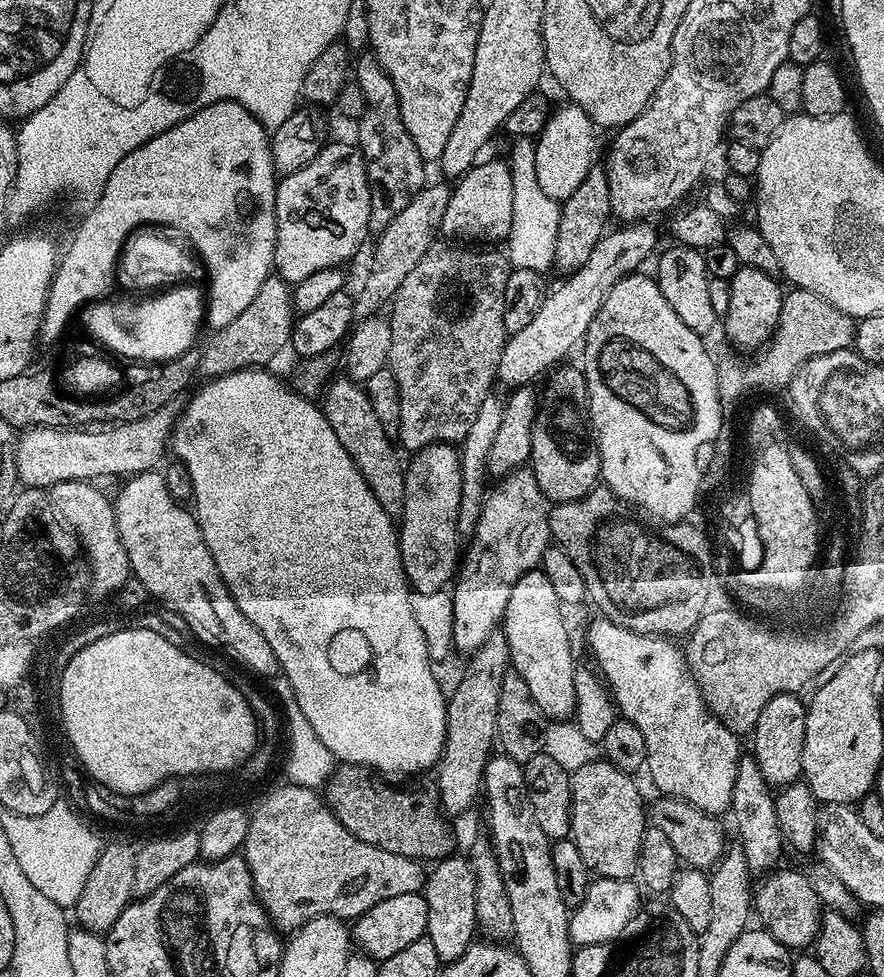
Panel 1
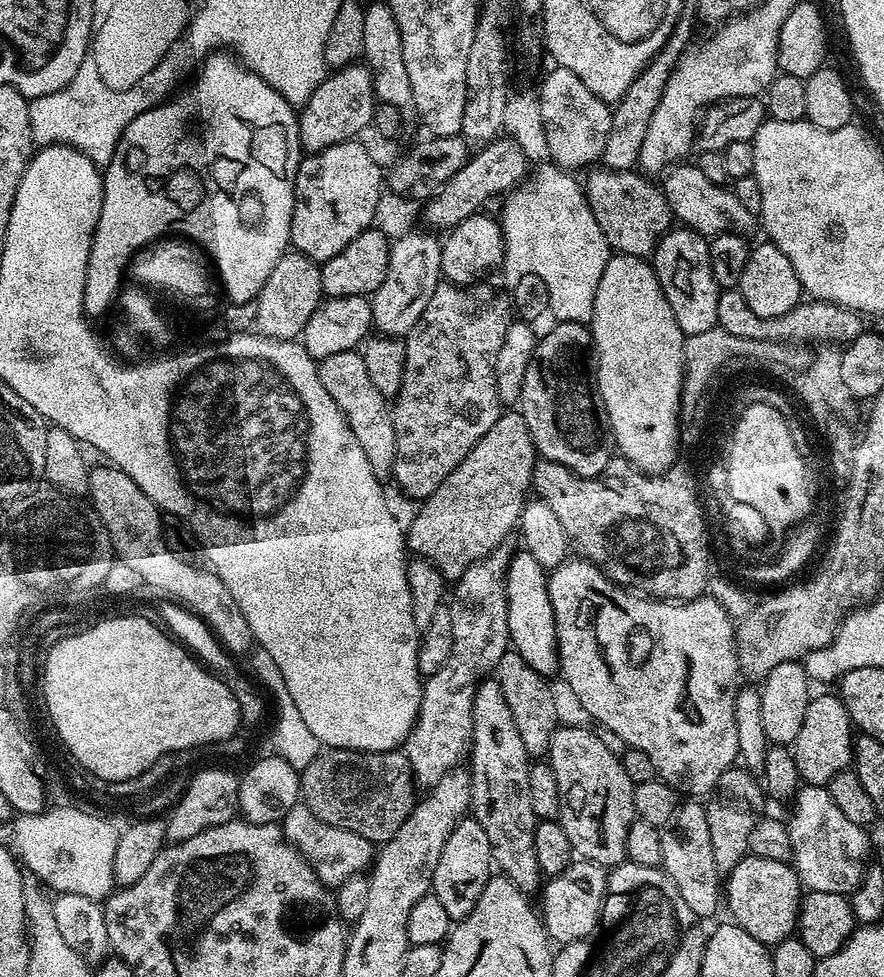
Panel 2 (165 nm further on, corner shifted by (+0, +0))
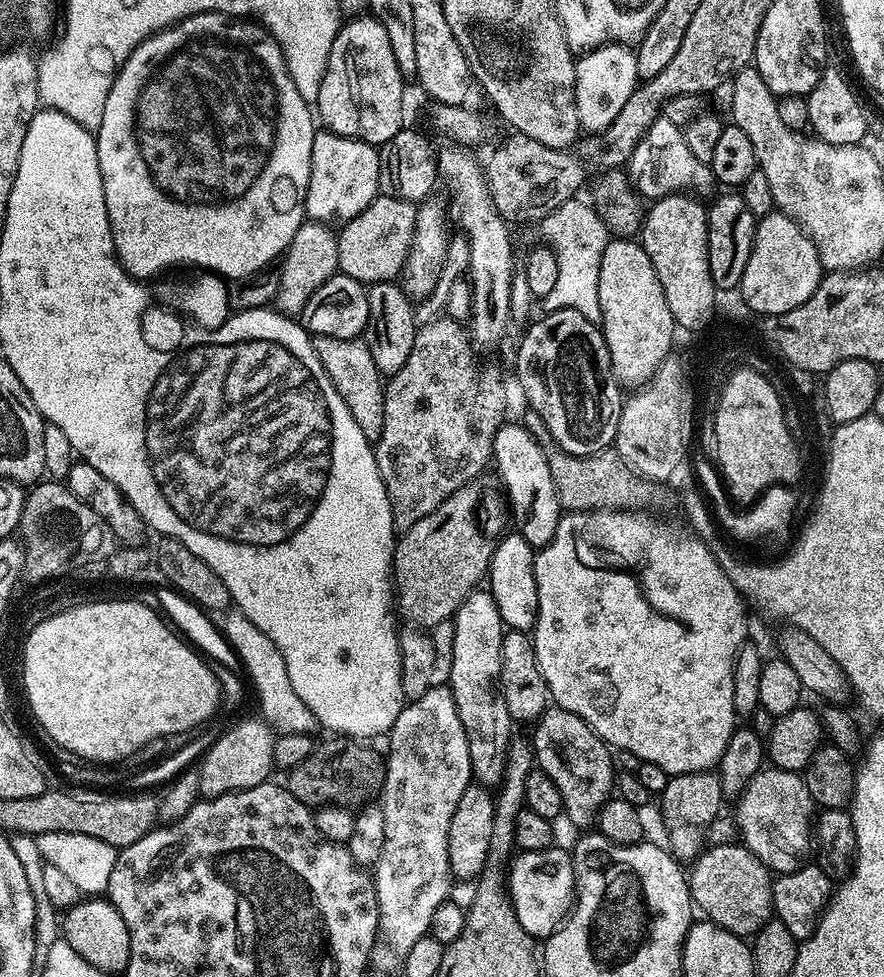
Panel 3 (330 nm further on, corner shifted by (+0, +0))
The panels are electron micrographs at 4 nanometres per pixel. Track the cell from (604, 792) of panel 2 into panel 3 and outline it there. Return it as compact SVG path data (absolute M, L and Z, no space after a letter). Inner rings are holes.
M550 706L540 715L540 719L535 721L532 730L530 743L534 753L535 767L540 768L546 774L550 774L550 779L554 781L554 786L558 786L558 794L562 794L562 802L564 803L563 815L566 820L568 816L569 822L574 827L584 828L580 830L591 829L597 823L600 808L603 807L614 792L613 749L605 744L603 738L585 720L578 718L578 714L574 714L565 708Z

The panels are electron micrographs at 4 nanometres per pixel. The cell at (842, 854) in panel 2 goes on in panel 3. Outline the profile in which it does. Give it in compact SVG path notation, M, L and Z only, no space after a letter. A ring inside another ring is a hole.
M775 766L761 767L760 773L740 793L738 803L734 817L744 847L749 848L773 874L793 872L801 867L800 856L807 852L809 855L814 844L814 803L803 775Z

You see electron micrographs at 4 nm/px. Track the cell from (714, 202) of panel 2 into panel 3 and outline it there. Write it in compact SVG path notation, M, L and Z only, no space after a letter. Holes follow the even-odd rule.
M661 114L646 134L634 147L632 159L626 165L626 171L641 197L645 201L655 202L663 196L673 194L691 194L696 198L711 197L714 181L711 164L703 164L694 158L693 151L687 146L685 129L670 122Z

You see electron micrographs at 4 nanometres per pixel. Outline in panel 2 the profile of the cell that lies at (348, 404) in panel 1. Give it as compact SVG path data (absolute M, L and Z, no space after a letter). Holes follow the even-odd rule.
M359 351L330 354L330 358L319 361L318 367L322 386L326 386L326 394L330 394L338 410L342 410L354 438L358 438L358 446L362 446L362 454L366 454L366 462L370 462L370 470L374 470L381 482L387 481L392 476L398 450L389 397L384 396L378 386L374 386Z

